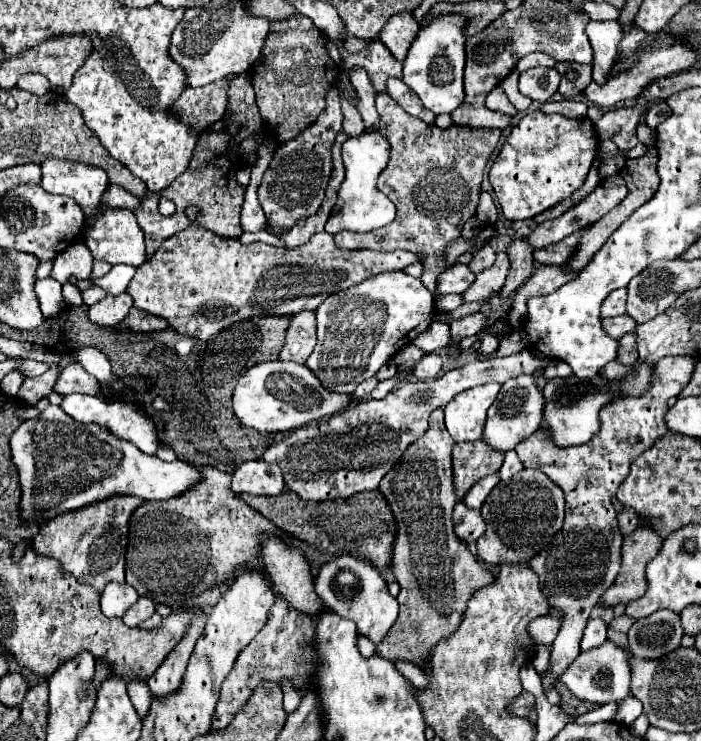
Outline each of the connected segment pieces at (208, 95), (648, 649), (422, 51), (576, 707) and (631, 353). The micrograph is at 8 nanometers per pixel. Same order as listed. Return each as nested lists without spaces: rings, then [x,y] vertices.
[[[230,76],[224,80],[212,82],[204,88],[184,88],[180,94],[180,100],[172,106],[172,114],[180,118],[180,122],[194,126],[198,130],[210,128],[226,110],[228,96],[226,96],[226,84]]]
[[[658,610],[640,618],[628,632],[628,646],[636,658],[660,658],[680,646],[684,630],[680,616],[672,610]]]
[[[436,14],[426,26],[422,26],[408,50],[404,60],[402,80],[414,90],[414,94],[422,100],[422,104],[434,114],[450,114],[464,100],[464,46],[466,46],[466,24],[468,18],[464,14]]]
[[[556,684],[556,690],[558,694],[562,694],[562,702],[560,706],[570,712],[570,714],[584,714],[584,712],[590,712],[590,710],[596,710],[598,706],[592,704],[592,702],[584,702],[580,698],[576,698],[564,684]]]
[[[628,332],[620,338],[620,350],[618,350],[618,362],[620,364],[634,364],[638,360],[636,354],[636,334]]]

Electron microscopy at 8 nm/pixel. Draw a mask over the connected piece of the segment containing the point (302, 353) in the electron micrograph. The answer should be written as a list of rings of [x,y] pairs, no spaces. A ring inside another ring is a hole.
[[[312,312],[292,314],[286,330],[286,344],[280,352],[280,360],[292,360],[304,364],[316,344],[316,318]]]

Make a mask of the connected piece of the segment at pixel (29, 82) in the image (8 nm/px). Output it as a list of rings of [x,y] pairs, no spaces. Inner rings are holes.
[[[28,72],[18,78],[18,88],[26,90],[30,94],[36,94],[36,96],[44,96],[50,90],[50,82],[46,76],[42,76],[38,72]]]

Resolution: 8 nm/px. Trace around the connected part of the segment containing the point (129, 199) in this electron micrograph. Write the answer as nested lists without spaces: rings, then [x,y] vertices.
[[[110,186],[106,192],[104,192],[104,198],[102,202],[108,206],[108,208],[138,208],[140,204],[140,198],[138,196],[132,196],[128,194],[124,188],[120,186]]]

